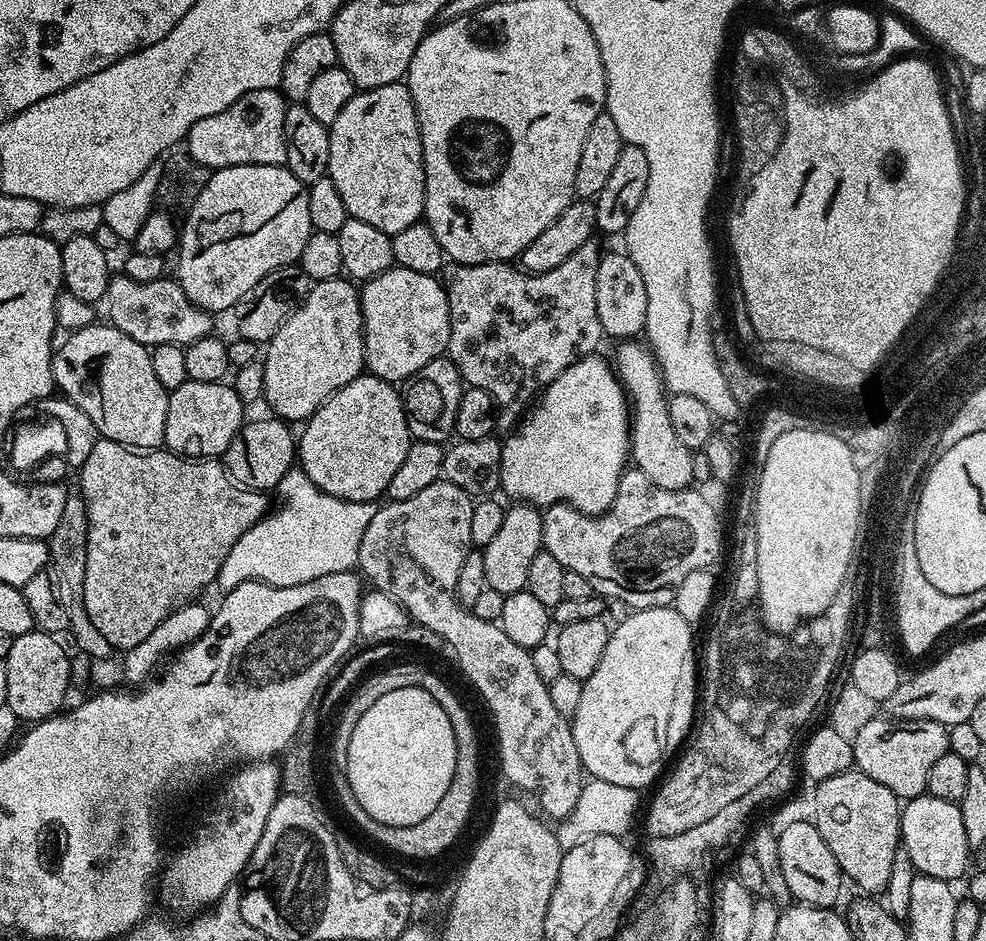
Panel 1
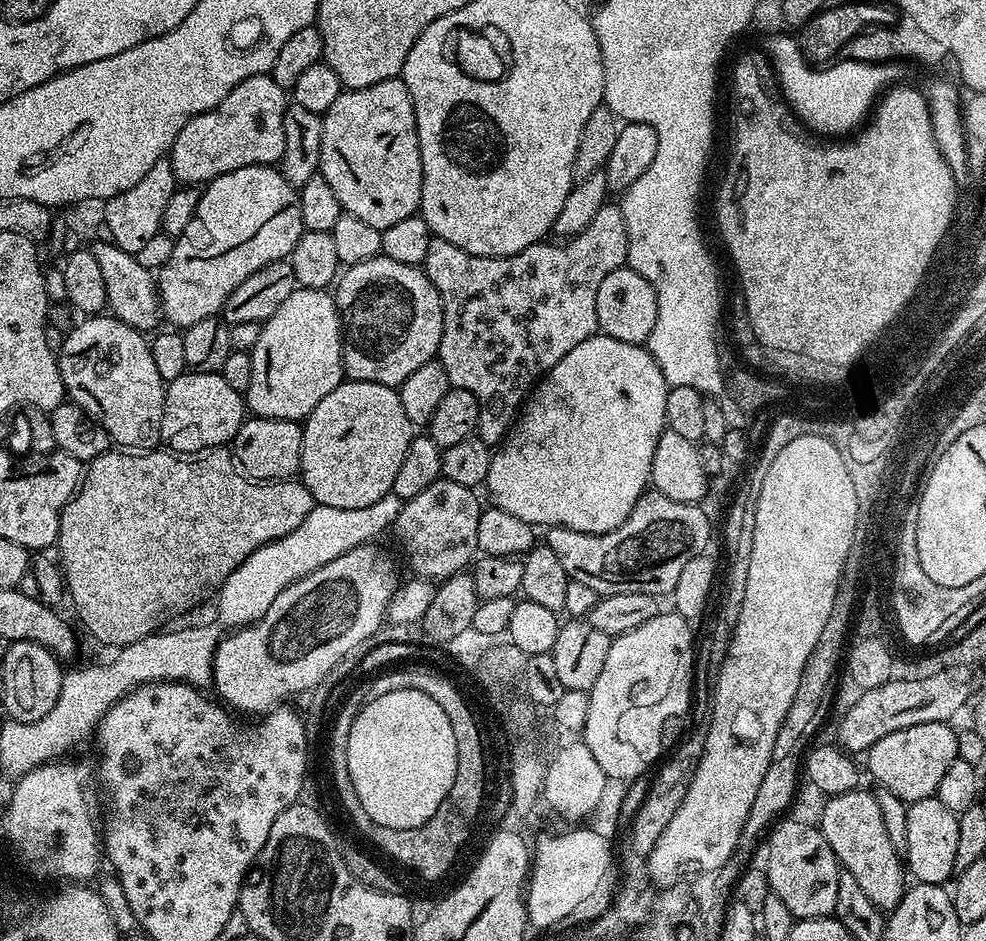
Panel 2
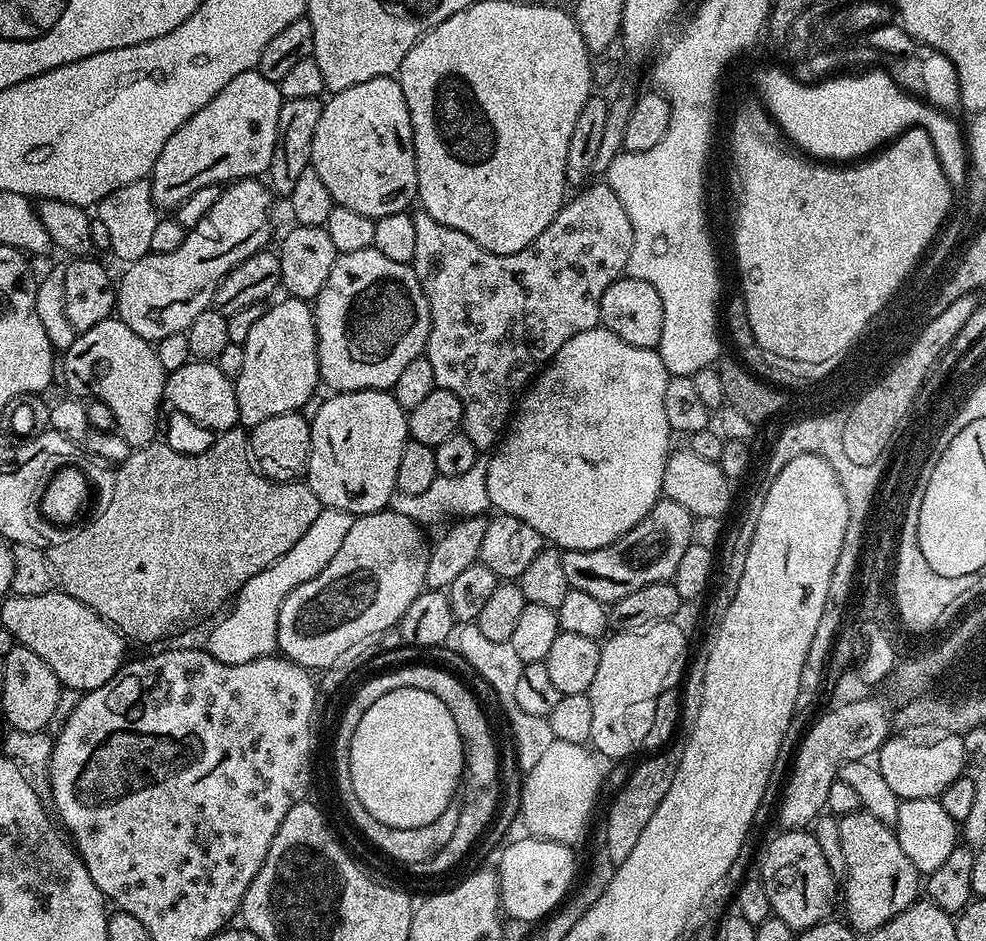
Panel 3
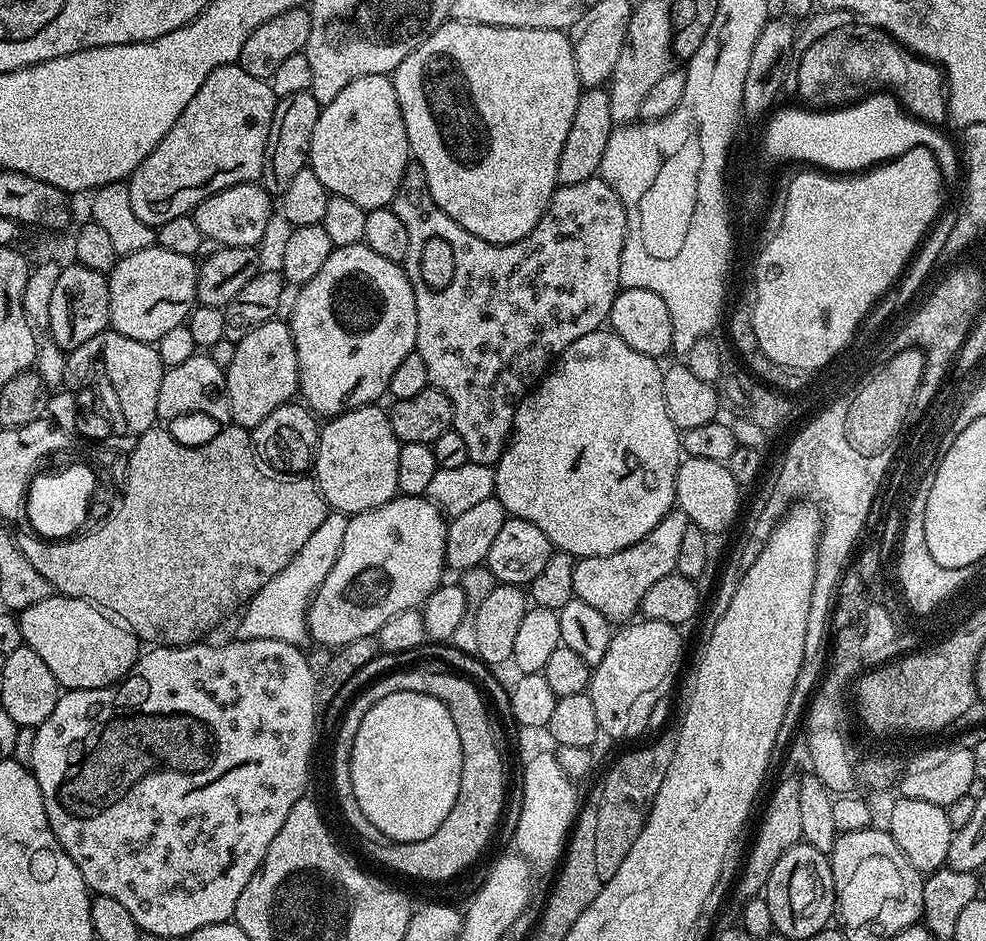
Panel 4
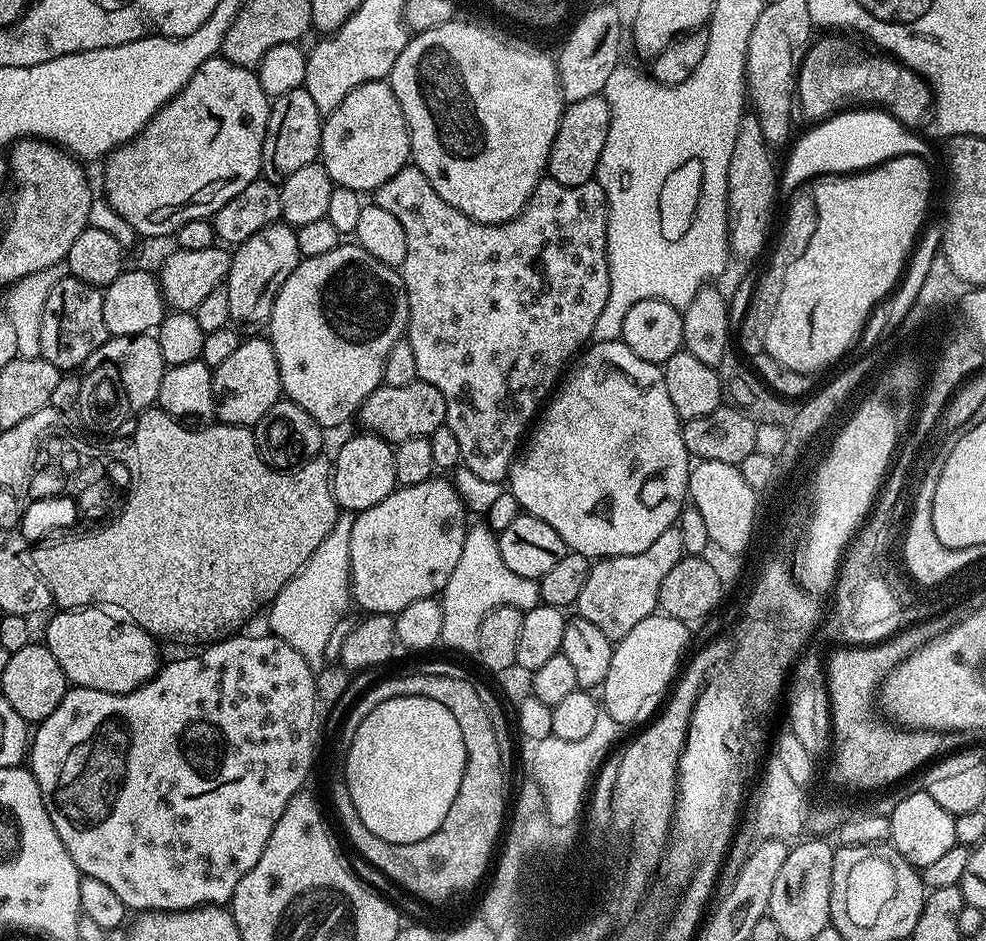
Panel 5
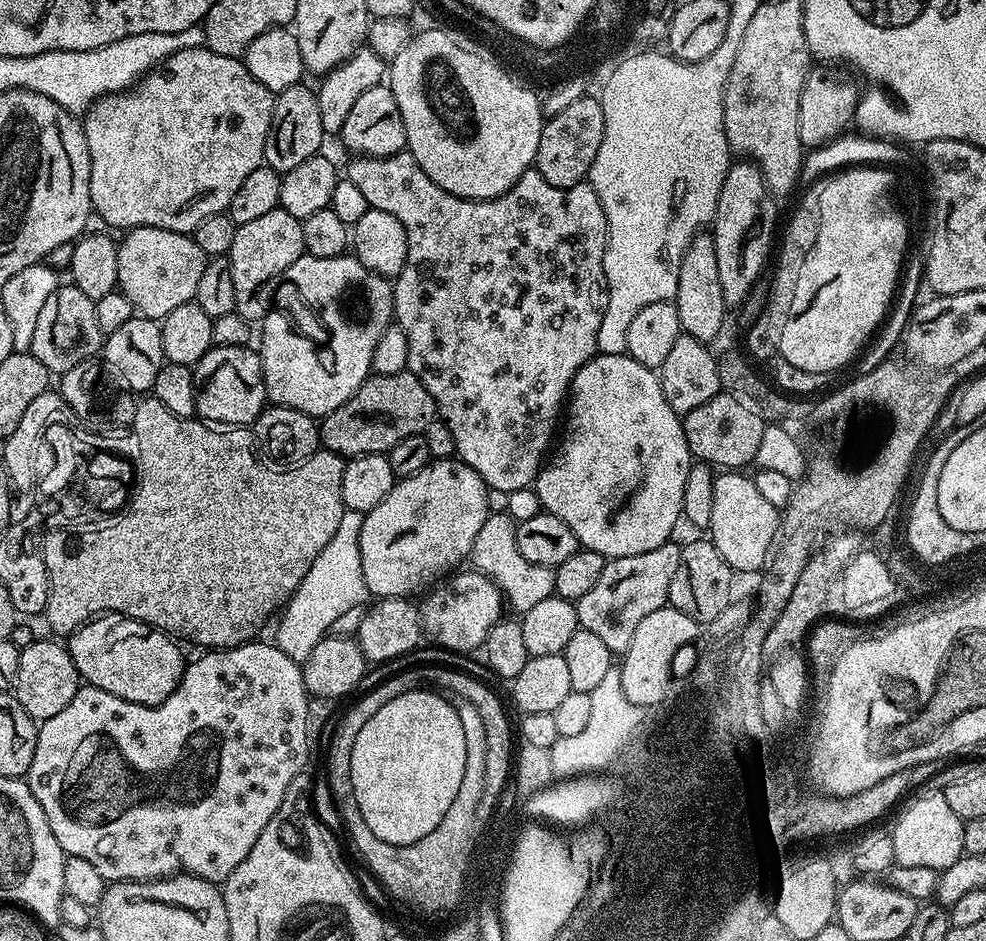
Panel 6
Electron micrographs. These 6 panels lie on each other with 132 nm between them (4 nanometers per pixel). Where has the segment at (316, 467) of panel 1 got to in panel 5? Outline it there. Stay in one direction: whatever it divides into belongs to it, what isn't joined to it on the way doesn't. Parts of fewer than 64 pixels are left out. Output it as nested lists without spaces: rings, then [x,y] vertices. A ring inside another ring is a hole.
[[[359,434],[352,436],[336,452],[336,461],[330,464],[332,493],[337,505],[343,511],[359,514],[370,510],[370,506],[378,506],[382,498],[396,491],[398,485],[394,474],[393,445],[381,436]]]

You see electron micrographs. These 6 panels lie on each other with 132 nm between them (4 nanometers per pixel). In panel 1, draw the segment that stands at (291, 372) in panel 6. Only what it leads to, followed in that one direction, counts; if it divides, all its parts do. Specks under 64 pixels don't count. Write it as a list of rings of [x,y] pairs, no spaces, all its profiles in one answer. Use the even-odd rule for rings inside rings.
[[[399,266],[386,269],[372,280],[363,281],[360,293],[360,309],[364,319],[364,362],[373,376],[389,382],[403,382],[422,370],[426,362],[441,359],[447,353],[450,342],[450,306],[444,285],[436,276],[418,274],[418,270],[406,270]]]

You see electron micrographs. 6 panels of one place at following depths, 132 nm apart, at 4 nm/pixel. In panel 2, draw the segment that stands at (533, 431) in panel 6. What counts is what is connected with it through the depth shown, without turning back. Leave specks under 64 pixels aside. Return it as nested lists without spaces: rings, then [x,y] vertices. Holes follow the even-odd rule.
[[[612,202],[604,203],[602,210],[598,210],[598,214],[594,214],[594,222],[590,222],[590,226],[586,226],[586,230],[582,230],[577,236],[565,239],[563,243],[548,243],[531,244],[529,248],[522,250],[517,256],[472,256],[466,250],[454,246],[454,242],[433,238],[430,242],[430,250],[426,250],[426,258],[422,267],[430,278],[430,282],[438,290],[442,302],[442,314],[444,315],[442,342],[440,343],[438,359],[440,365],[446,370],[446,378],[451,387],[470,390],[470,394],[474,394],[474,398],[478,398],[480,413],[478,414],[476,431],[480,440],[486,442],[489,446],[499,445],[508,435],[526,397],[531,393],[540,377],[545,372],[550,371],[562,358],[566,358],[566,354],[570,354],[570,350],[574,350],[574,346],[578,346],[578,342],[586,342],[586,338],[597,335],[598,286],[602,286],[606,274],[625,267],[628,263],[628,235],[626,234],[624,213],[617,205],[615,208]]]

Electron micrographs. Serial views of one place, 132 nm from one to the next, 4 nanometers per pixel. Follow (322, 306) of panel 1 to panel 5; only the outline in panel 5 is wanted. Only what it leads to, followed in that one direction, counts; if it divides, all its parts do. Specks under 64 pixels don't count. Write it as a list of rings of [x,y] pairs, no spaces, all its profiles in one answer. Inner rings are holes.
[[[260,338],[260,340],[245,339],[241,342],[238,350],[234,350],[234,354],[230,354],[230,358],[226,358],[226,362],[222,362],[222,366],[218,366],[213,371],[212,381],[216,391],[216,416],[219,423],[222,424],[255,426],[259,424],[262,414],[266,414],[266,410],[270,410],[270,406],[274,406],[274,402],[281,399],[282,396],[278,362],[274,358],[272,344],[267,338]]]

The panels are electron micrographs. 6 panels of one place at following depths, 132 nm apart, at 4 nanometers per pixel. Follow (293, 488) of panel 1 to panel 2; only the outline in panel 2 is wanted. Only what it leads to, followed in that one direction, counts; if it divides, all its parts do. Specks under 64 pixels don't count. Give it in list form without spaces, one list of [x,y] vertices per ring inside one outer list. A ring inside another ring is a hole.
[[[390,491],[382,498],[378,498],[378,502],[374,502],[374,506],[362,506],[362,510],[338,510],[334,506],[316,504],[310,510],[310,514],[306,514],[306,522],[302,522],[302,526],[298,526],[298,530],[290,530],[290,534],[286,534],[286,538],[278,538],[274,542],[254,550],[254,554],[250,554],[250,558],[243,560],[238,566],[238,570],[234,570],[234,574],[230,574],[230,578],[226,578],[226,582],[218,593],[220,609],[216,612],[217,622],[224,627],[224,630],[235,630],[256,623],[262,618],[262,614],[266,614],[266,610],[270,610],[270,602],[274,602],[274,598],[278,598],[278,594],[282,594],[282,590],[289,588],[294,581],[326,566],[326,562],[334,562],[334,558],[346,554],[346,550],[354,550],[358,546],[380,538],[376,536],[382,535],[384,531],[387,533],[391,529],[392,523],[398,518],[401,503],[401,500]]]

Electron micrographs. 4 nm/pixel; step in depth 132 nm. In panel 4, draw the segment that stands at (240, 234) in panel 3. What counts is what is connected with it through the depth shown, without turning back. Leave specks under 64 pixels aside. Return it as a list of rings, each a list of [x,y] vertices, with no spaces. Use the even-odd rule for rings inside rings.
[[[159,246],[138,250],[129,256],[117,259],[112,270],[107,273],[108,289],[110,290],[110,318],[108,323],[111,331],[126,334],[126,338],[134,338],[138,342],[155,345],[174,326],[185,323],[198,301],[196,298],[196,273],[198,264],[186,254],[174,254]]]

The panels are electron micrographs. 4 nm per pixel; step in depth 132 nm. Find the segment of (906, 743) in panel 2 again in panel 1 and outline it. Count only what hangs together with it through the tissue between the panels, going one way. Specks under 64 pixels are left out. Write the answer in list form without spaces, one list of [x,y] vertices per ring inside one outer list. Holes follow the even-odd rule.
[[[887,714],[875,715],[852,740],[853,765],[862,774],[874,778],[874,782],[882,782],[886,790],[890,790],[904,802],[927,793],[930,770],[933,769],[934,762],[938,762],[938,758],[942,758],[942,754],[947,752],[949,752],[948,728],[945,725],[929,720],[893,720]]]

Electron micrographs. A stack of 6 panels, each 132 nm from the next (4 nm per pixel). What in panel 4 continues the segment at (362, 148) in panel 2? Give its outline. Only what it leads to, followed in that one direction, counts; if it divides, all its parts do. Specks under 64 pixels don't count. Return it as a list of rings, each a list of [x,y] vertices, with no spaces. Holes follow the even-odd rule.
[[[366,74],[362,78],[354,78],[354,82],[350,82],[338,98],[334,98],[334,102],[321,107],[318,122],[314,122],[314,138],[310,138],[308,164],[331,195],[350,198],[350,202],[365,210],[387,208],[398,194],[398,186],[409,163],[406,122],[402,122],[402,110],[398,106],[398,94],[392,85],[391,75]]]

